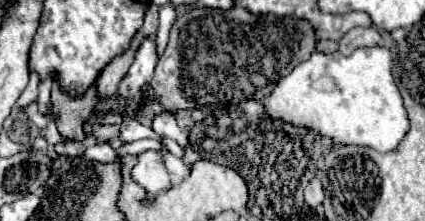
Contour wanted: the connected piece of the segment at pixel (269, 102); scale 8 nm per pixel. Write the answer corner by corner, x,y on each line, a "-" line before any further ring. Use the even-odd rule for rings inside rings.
382,46
358,48
350,56
314,52
282,78
262,102
264,116
328,136
332,146
364,146
378,152
394,150
408,132
408,118
396,84
382,84
392,78
392,52

